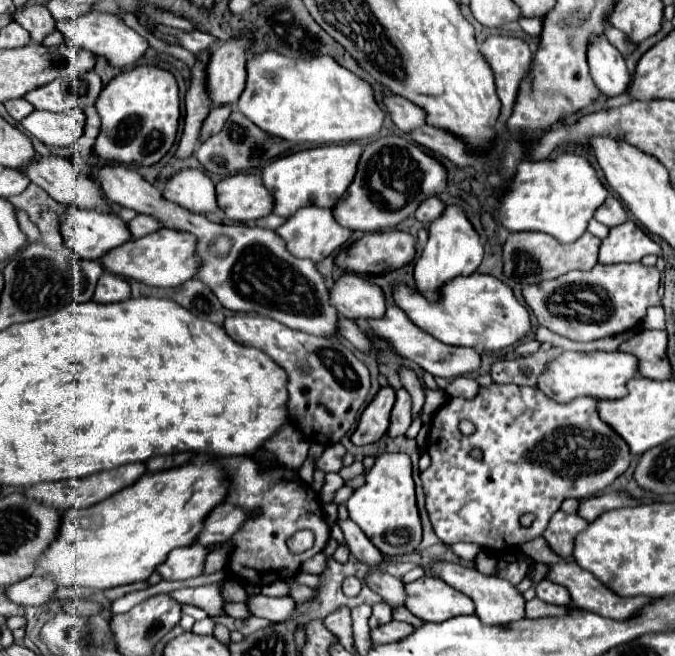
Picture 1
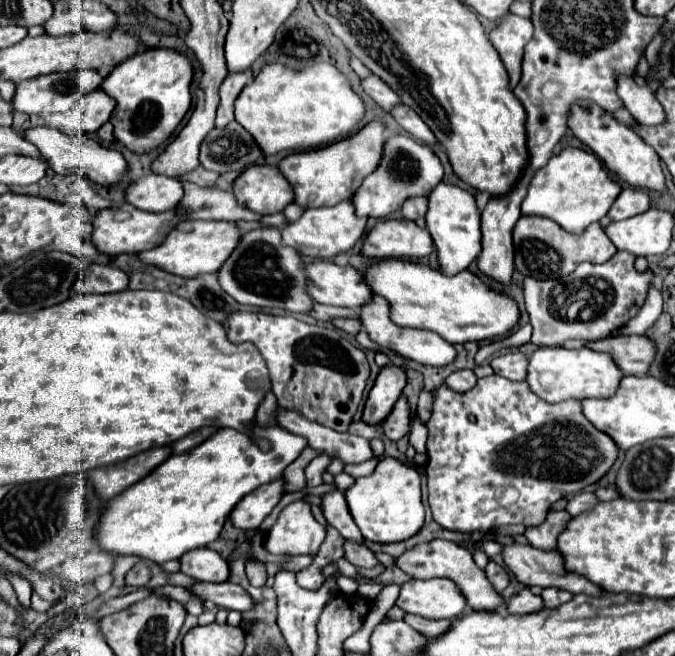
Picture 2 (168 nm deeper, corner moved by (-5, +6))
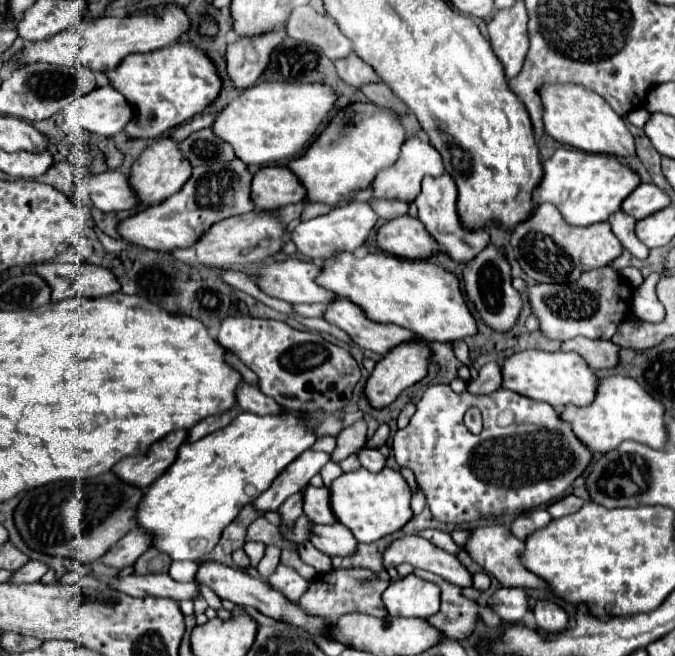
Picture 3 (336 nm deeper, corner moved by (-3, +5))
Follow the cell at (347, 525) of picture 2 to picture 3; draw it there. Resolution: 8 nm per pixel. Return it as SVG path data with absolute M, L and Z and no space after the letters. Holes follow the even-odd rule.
M307 484L303 488L303 512L315 524L333 524L337 522L331 504L329 504L329 488L317 488Z

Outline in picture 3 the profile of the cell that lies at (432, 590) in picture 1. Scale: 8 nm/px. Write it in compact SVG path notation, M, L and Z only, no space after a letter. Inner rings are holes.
M411 574L393 584L381 594L385 610L391 616L429 618L439 610L439 586Z

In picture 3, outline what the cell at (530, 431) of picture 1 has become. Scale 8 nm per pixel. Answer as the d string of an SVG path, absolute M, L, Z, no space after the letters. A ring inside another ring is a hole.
M435 384L425 390L409 426L397 430L393 438L393 454L401 468L413 470L433 516L441 522L455 524L547 506L565 496L563 492L591 460L591 450L575 438L571 426L563 422L545 402L535 402L503 388L489 396L475 396L467 392L455 394L445 384ZM471 406L477 406L483 414L481 434L471 434L463 424L463 416Z

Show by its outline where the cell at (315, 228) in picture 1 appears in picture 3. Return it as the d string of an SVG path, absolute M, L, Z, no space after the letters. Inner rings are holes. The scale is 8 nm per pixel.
M349 202L349 204L343 204L335 210L331 210L325 216L317 216L309 222L301 222L293 230L291 238L297 244L301 254L305 254L313 260L321 260L321 258L329 258L341 250L353 252L355 248L359 248L367 240L367 236L375 224L377 224L377 214L371 210L371 206L367 202Z

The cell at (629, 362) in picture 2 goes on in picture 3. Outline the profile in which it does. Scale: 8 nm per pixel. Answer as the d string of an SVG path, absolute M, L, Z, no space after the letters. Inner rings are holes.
M577 336L573 340L565 340L559 348L561 352L577 352L593 370L611 370L617 366L619 346L611 340L589 340Z

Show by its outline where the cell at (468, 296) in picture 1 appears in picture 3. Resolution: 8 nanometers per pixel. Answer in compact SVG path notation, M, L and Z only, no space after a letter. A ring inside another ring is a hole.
M351 252L337 254L337 258L323 260L321 274L315 282L331 290L337 298L357 304L369 320L397 324L429 342L463 340L477 332L475 320L459 290L457 276L431 262L403 260L383 252L369 252L363 258Z

